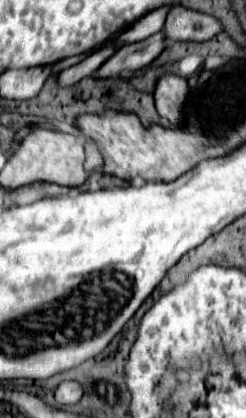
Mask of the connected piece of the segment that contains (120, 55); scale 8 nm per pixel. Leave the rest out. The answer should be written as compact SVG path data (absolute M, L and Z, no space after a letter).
M157 32L141 42L133 42L131 46L123 46L113 54L97 72L99 78L117 76L123 70L139 70L149 66L161 52L165 50L165 32Z

